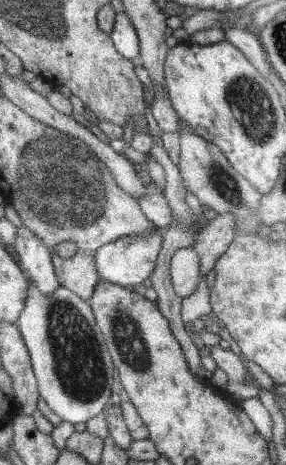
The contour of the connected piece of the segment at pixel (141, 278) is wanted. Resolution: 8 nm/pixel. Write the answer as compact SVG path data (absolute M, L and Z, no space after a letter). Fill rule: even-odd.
M158 228L158 230L152 230L137 236L121 237L99 247L94 254L97 275L106 281L111 281L125 288L143 284L154 272L159 251L163 246L162 230Z

